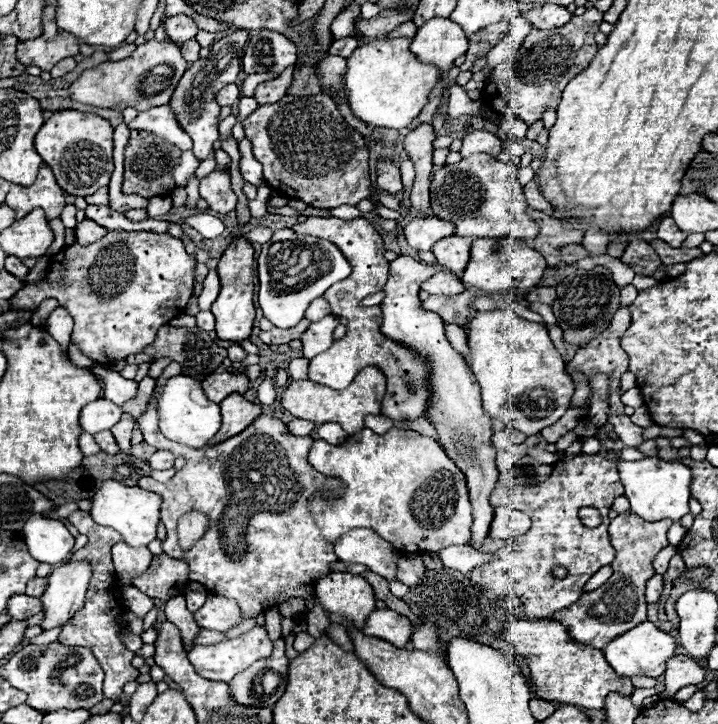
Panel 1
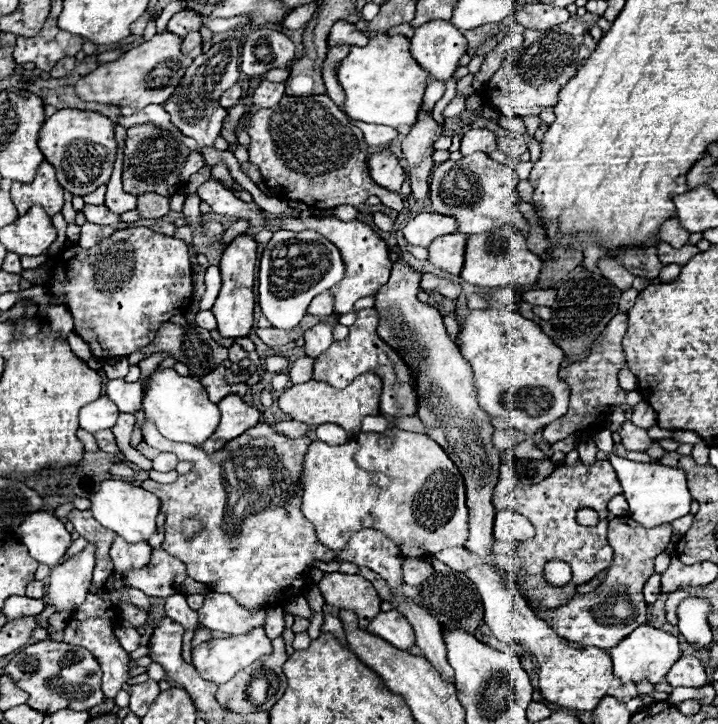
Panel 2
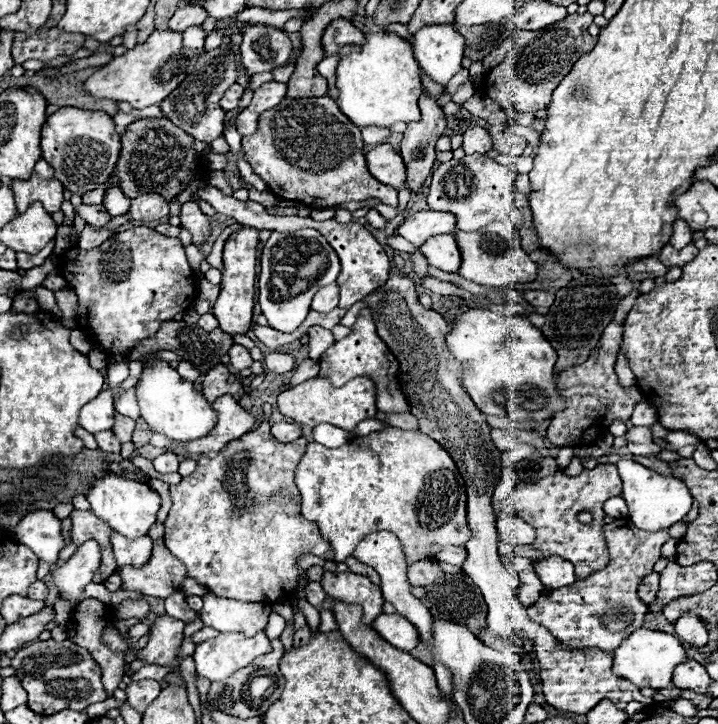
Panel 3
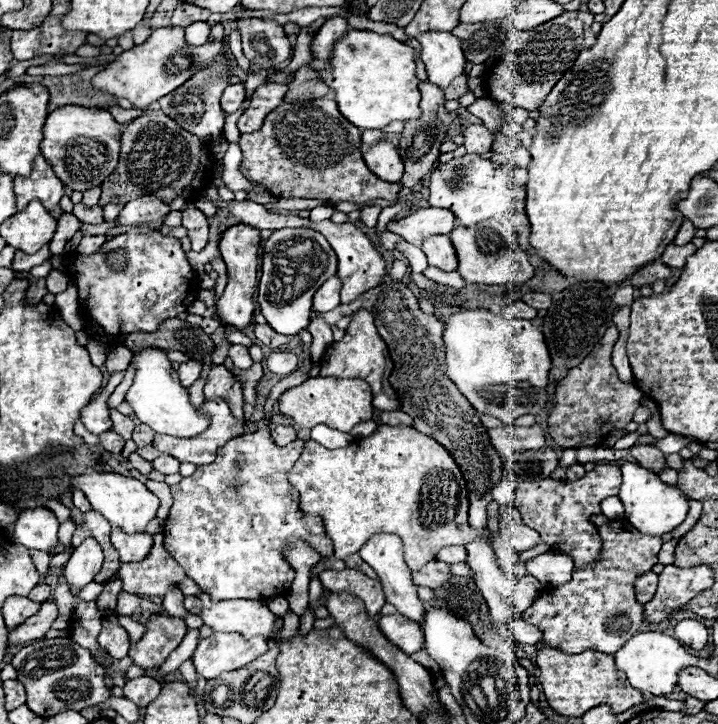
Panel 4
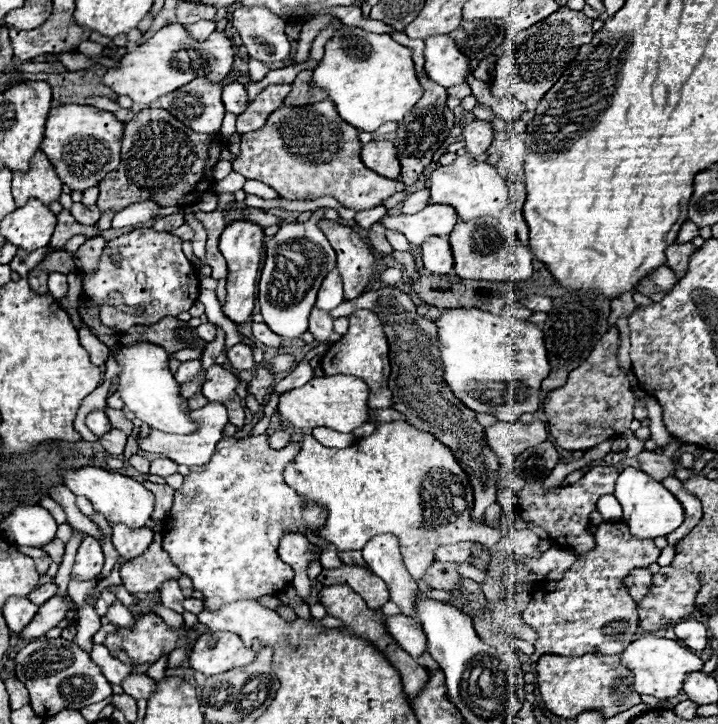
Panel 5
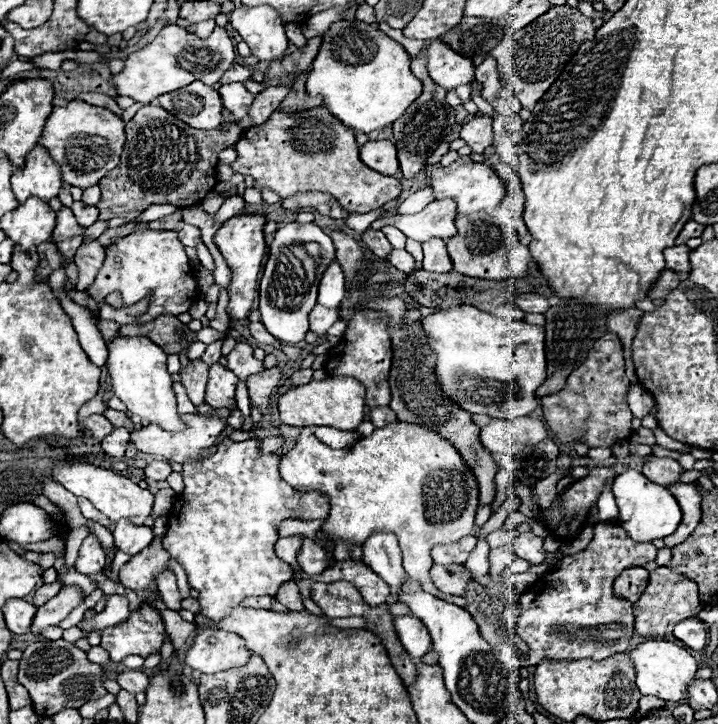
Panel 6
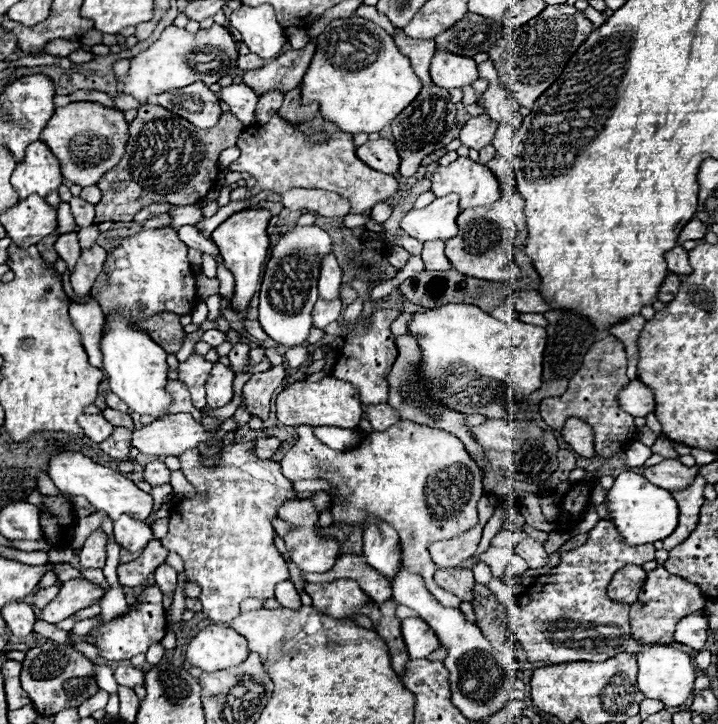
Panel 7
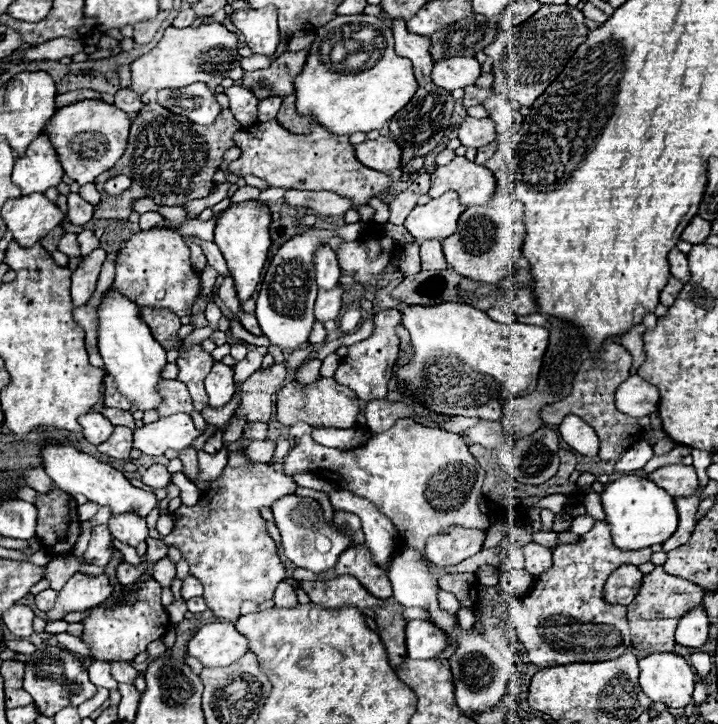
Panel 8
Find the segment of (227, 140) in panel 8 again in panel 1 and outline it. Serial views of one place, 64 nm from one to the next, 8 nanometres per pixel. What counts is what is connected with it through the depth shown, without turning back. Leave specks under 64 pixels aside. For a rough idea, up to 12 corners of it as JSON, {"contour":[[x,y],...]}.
{"contour":[[132,130],[124,194],[170,196],[182,150]]}

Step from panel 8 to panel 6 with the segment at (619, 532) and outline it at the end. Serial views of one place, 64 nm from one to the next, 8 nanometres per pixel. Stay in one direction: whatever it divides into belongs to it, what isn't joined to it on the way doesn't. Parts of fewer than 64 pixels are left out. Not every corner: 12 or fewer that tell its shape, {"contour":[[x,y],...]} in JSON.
{"contour":[[636,470],[614,478],[618,524],[634,542],[670,536],[682,512]]}

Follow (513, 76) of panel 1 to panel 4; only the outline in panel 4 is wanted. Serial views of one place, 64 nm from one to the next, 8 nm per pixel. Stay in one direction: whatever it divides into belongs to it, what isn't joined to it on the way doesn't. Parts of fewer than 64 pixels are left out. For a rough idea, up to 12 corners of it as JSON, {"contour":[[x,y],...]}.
{"contour":[[562,12],[512,30],[490,98],[538,110],[590,48],[594,14]]}

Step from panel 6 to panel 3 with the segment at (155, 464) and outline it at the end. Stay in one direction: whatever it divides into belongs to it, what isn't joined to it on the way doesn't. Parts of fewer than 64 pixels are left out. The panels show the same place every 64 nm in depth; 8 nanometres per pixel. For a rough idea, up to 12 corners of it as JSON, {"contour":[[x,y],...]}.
{"contour":[[164,452],[152,464],[160,474],[178,472],[176,454]]}

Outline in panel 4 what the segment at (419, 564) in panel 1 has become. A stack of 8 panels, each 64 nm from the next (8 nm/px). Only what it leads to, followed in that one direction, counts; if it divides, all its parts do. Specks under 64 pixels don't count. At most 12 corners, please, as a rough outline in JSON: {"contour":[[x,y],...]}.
{"contour":[[432,560],[412,576],[418,586],[438,588],[452,578],[448,564]]}

